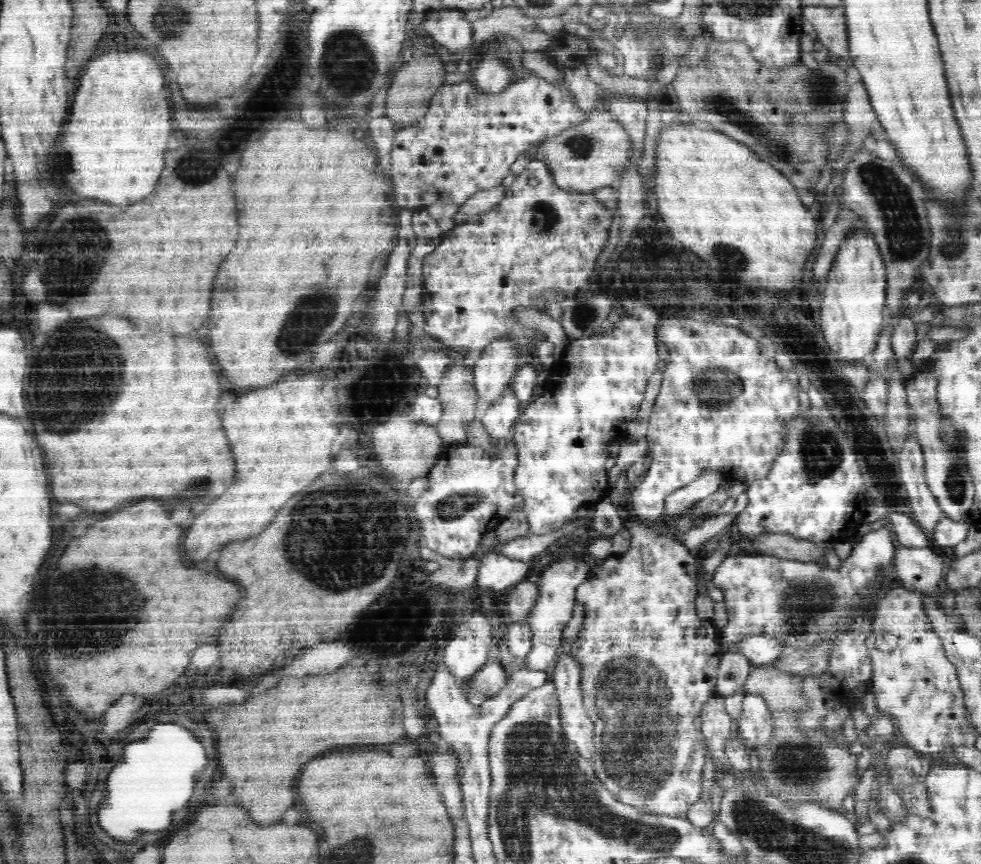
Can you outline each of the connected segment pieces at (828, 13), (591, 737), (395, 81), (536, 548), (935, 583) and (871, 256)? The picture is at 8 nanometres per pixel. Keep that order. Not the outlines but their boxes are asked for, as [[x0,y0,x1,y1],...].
[[802,6,861,85],[550,654,596,760],[386,51,449,126],[497,532,556,562],[895,546,947,592],[820,234,887,366]]

